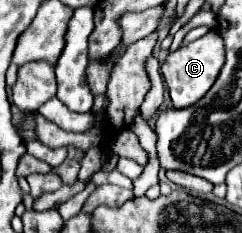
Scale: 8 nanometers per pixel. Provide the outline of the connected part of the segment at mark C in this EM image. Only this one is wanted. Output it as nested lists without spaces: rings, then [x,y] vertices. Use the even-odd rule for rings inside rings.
[[[210,30],[200,40],[190,42],[188,46],[180,46],[176,52],[168,54],[160,72],[168,86],[174,108],[186,108],[196,104],[212,88],[222,66],[224,66],[224,40],[216,30]]]

